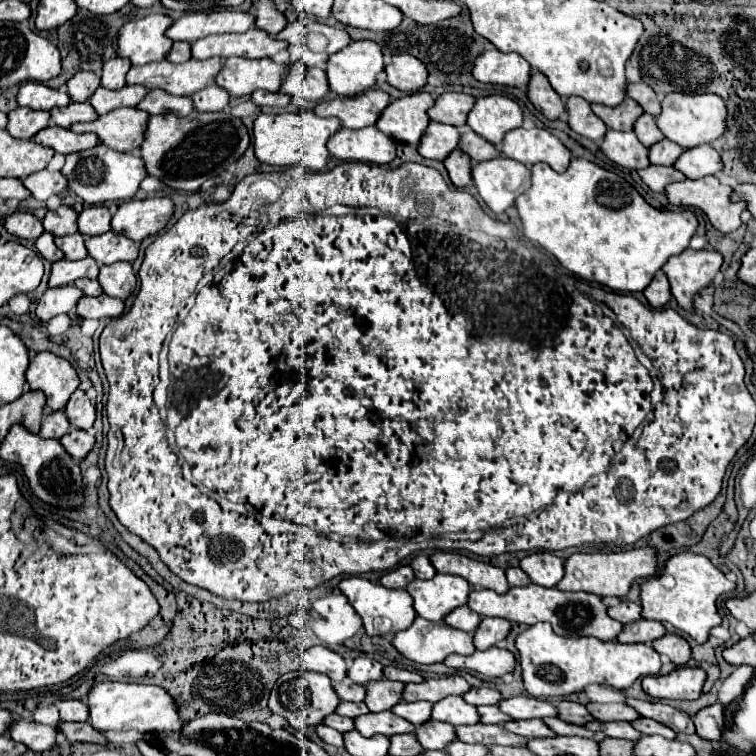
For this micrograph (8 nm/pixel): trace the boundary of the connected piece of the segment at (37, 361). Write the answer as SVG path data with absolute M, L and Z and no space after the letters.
M37 353L25 371L25 379L29 389L39 389L47 397L47 407L51 411L63 409L71 397L71 393L79 387L79 377L73 365L57 357L55 353Z

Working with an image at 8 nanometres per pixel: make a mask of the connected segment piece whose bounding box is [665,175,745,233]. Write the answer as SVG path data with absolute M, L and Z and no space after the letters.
M709 175L703 179L685 179L681 183L667 185L667 199L673 205L701 209L715 229L721 233L733 233L741 225L741 213L745 203L731 201L733 189L723 185L717 177Z

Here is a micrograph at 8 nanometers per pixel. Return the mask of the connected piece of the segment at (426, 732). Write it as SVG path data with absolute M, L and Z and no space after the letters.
M429 719L415 729L415 737L423 749L445 749L445 745L455 739L455 731L453 725Z

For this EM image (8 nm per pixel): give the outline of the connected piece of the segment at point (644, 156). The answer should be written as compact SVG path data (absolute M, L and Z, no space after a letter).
M607 131L601 151L615 161L621 167L627 169L645 169L649 167L649 149L641 145L635 133L623 133L623 131Z

